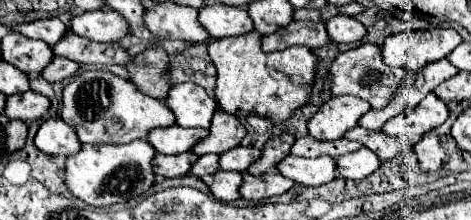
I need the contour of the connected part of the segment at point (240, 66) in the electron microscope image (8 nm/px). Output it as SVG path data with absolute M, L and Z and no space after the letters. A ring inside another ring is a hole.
M252 31L240 37L224 37L208 43L208 55L218 71L216 101L222 111L240 119L260 115L270 119L272 125L282 127L296 109L302 109L310 103L320 59L304 45L264 53L260 41L262 35Z

